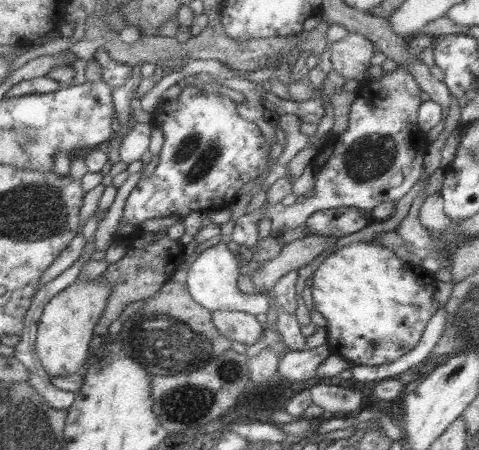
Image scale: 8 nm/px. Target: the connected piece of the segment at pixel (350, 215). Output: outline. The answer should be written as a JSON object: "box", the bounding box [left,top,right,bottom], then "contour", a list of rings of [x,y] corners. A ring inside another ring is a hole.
{"box":[304,207,371,238],"contour":[[[338,207],[313,212],[304,224],[309,235],[331,235],[339,238],[367,227],[371,221],[357,208]]]}

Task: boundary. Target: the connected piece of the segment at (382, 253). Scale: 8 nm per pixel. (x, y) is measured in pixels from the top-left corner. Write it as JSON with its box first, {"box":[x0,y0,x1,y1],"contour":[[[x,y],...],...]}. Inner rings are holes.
{"box":[310,242,436,365],"contour":[[[357,242],[343,246],[323,259],[310,278],[314,309],[326,322],[329,352],[353,365],[389,364],[407,354],[436,312],[433,273],[399,259],[381,245]]]}

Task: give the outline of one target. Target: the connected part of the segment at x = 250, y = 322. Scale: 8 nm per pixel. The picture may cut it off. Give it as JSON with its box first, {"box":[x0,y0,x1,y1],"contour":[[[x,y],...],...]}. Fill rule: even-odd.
{"box":[211,311,265,346],"contour":[[[213,311],[211,322],[219,334],[246,346],[262,338],[265,329],[252,315],[240,311]]]}

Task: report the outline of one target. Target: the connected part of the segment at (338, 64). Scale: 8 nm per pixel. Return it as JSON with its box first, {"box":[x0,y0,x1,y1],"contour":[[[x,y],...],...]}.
{"box":[327,32,376,79],"contour":[[[348,32],[339,41],[327,44],[332,70],[344,78],[361,79],[361,73],[371,66],[369,59],[376,50],[368,38],[356,32]]]}

